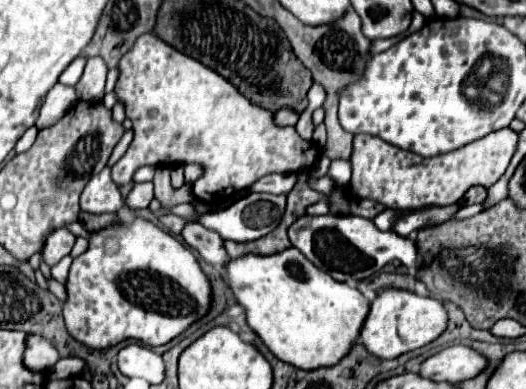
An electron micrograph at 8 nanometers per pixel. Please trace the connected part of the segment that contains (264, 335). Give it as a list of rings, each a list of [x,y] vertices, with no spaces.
[[[287,248],[273,256],[247,254],[239,260],[231,260],[225,266],[225,280],[229,282],[229,288],[237,302],[245,308],[247,324],[279,360],[295,368],[315,370],[339,364],[339,360],[343,360],[343,356],[347,356],[347,352],[351,350],[351,344],[357,342],[363,320],[367,318],[371,306],[371,302],[357,288],[333,280],[327,272],[315,268],[297,248]]]

